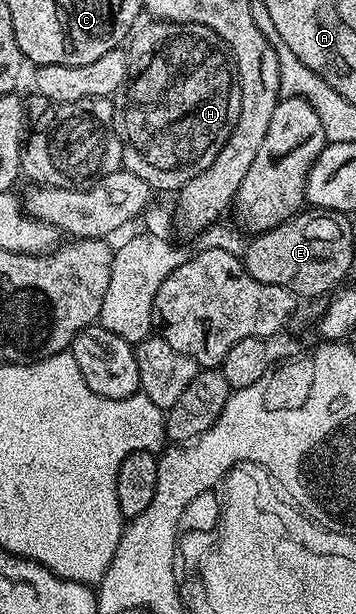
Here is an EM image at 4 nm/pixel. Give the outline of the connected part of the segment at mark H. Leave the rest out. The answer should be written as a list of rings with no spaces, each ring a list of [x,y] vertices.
[[[149,22],[146,28],[140,28],[138,27],[132,33],[127,44],[129,75],[123,89],[123,95],[120,97],[120,99],[122,98],[121,104],[119,100],[113,110],[113,125],[117,127],[117,137],[121,140],[121,163],[124,171],[143,178],[143,182],[147,182],[150,189],[173,188],[172,190],[180,190],[187,182],[191,182],[191,178],[195,178],[195,174],[203,174],[203,170],[207,170],[207,166],[211,166],[211,162],[215,162],[215,154],[219,154],[219,150],[223,150],[223,142],[227,142],[227,138],[231,138],[231,130],[235,130],[235,122],[239,118],[239,102],[241,101],[237,68],[233,64],[233,56],[229,53],[229,46],[223,43],[219,34],[215,34],[210,28],[205,28],[201,24],[191,24],[188,25],[187,30],[183,30],[180,24]]]

